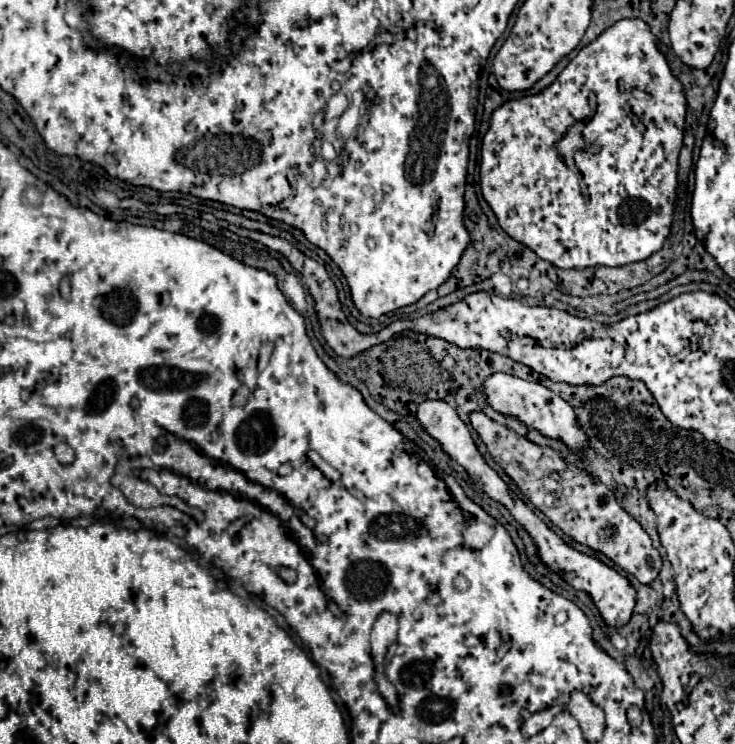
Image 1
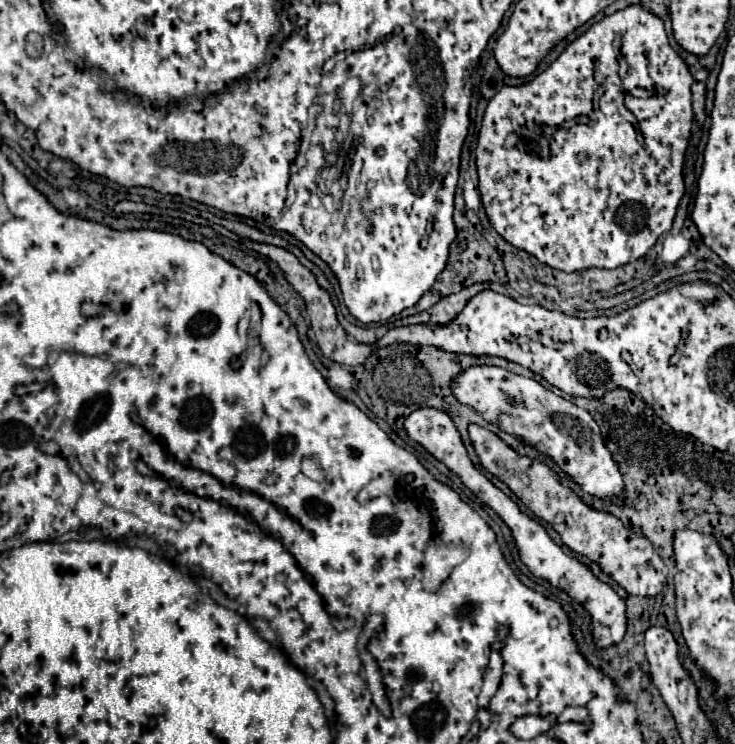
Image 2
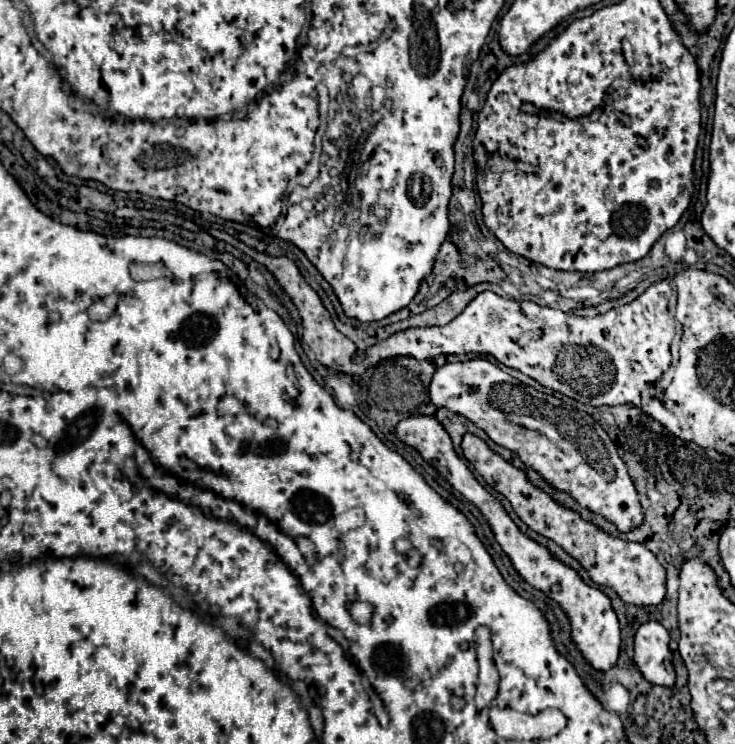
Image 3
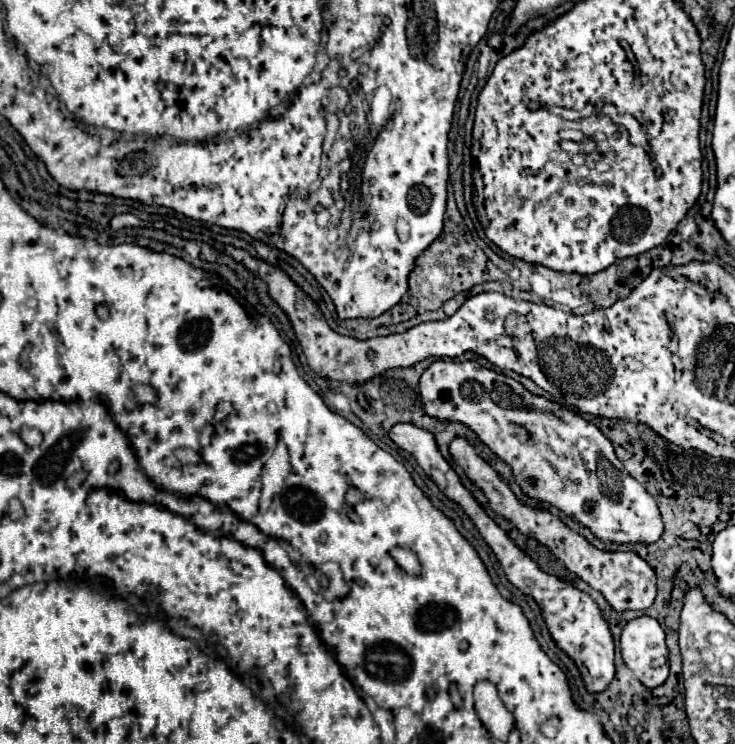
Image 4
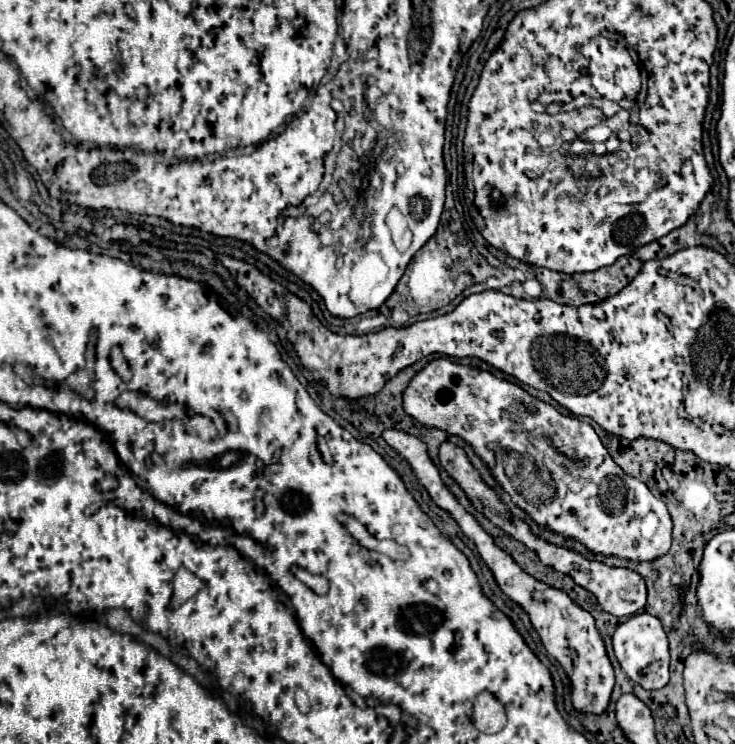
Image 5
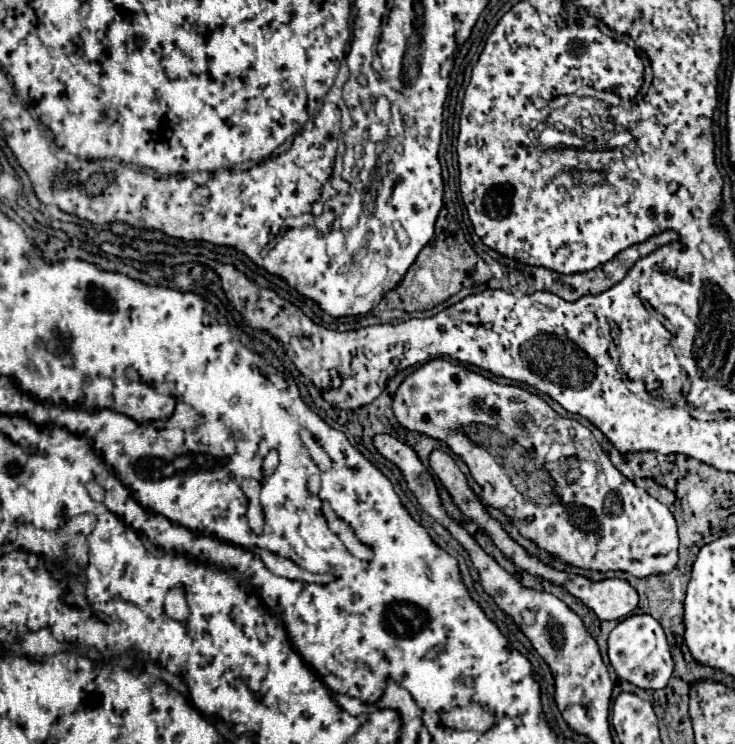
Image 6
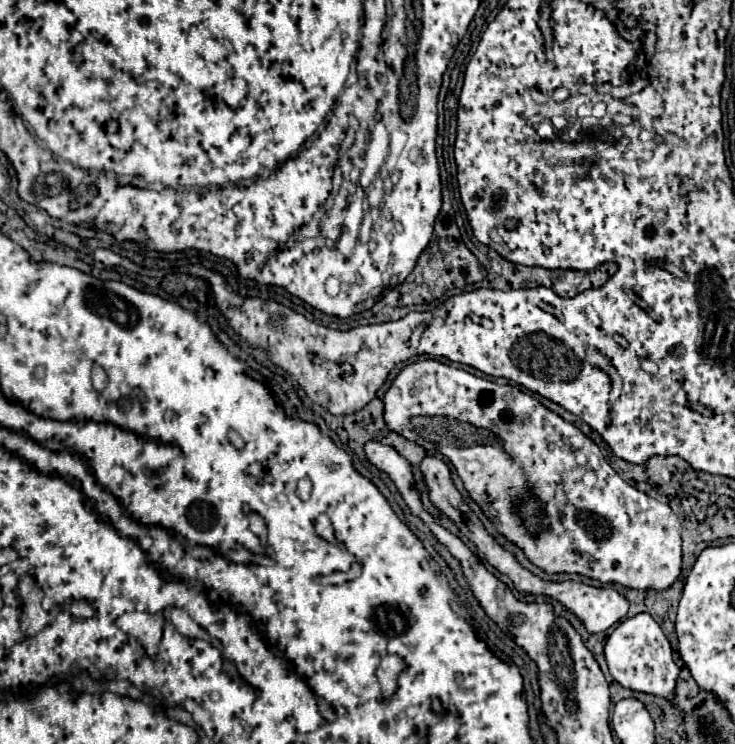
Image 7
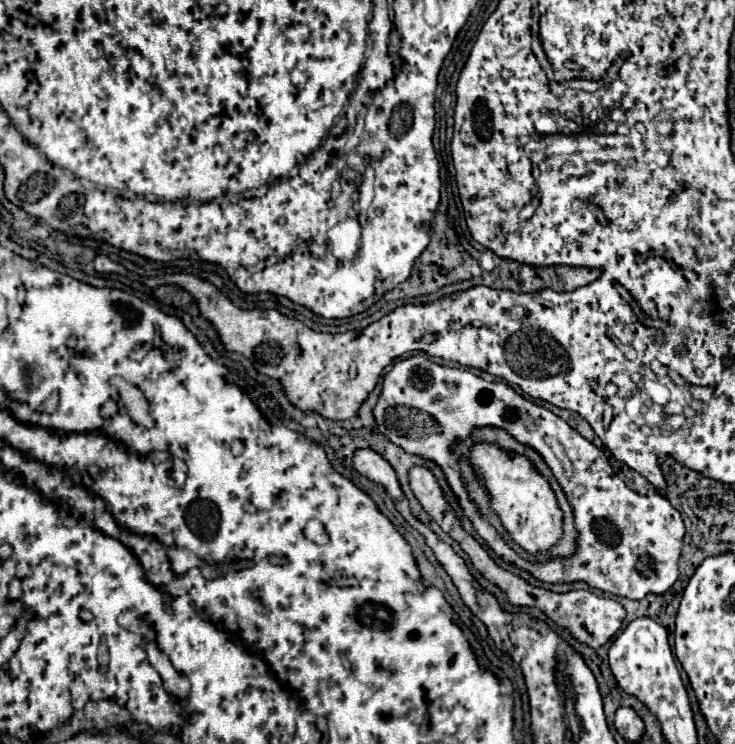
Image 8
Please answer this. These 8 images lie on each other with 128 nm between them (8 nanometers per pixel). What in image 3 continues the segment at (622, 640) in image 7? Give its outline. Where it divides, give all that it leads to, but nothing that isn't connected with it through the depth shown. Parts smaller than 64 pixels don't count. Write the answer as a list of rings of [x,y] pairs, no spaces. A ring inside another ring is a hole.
[[[644,622],[634,636],[634,664],[642,676],[660,686],[674,684],[672,652],[668,648],[670,636],[660,622]]]

